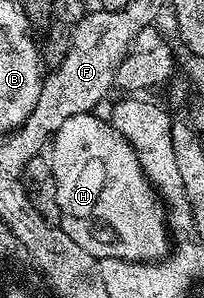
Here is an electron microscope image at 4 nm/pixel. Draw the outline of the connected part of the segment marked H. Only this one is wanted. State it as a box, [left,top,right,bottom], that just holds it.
[49,113,169,263]

